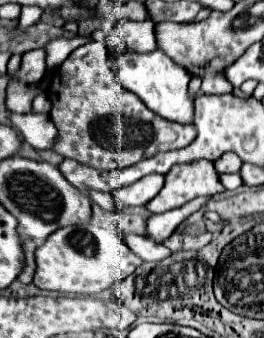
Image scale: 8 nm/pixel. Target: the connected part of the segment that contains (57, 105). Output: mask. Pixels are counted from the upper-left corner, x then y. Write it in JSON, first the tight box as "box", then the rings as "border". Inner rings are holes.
{"box":[48,41,196,171],"border":[[[96,41],[72,51],[56,69],[48,99],[52,101],[50,117],[60,131],[54,151],[100,171],[116,171],[156,153],[188,147],[196,139],[194,125],[176,125],[158,117],[134,93],[124,89],[108,67],[106,47]]]}

